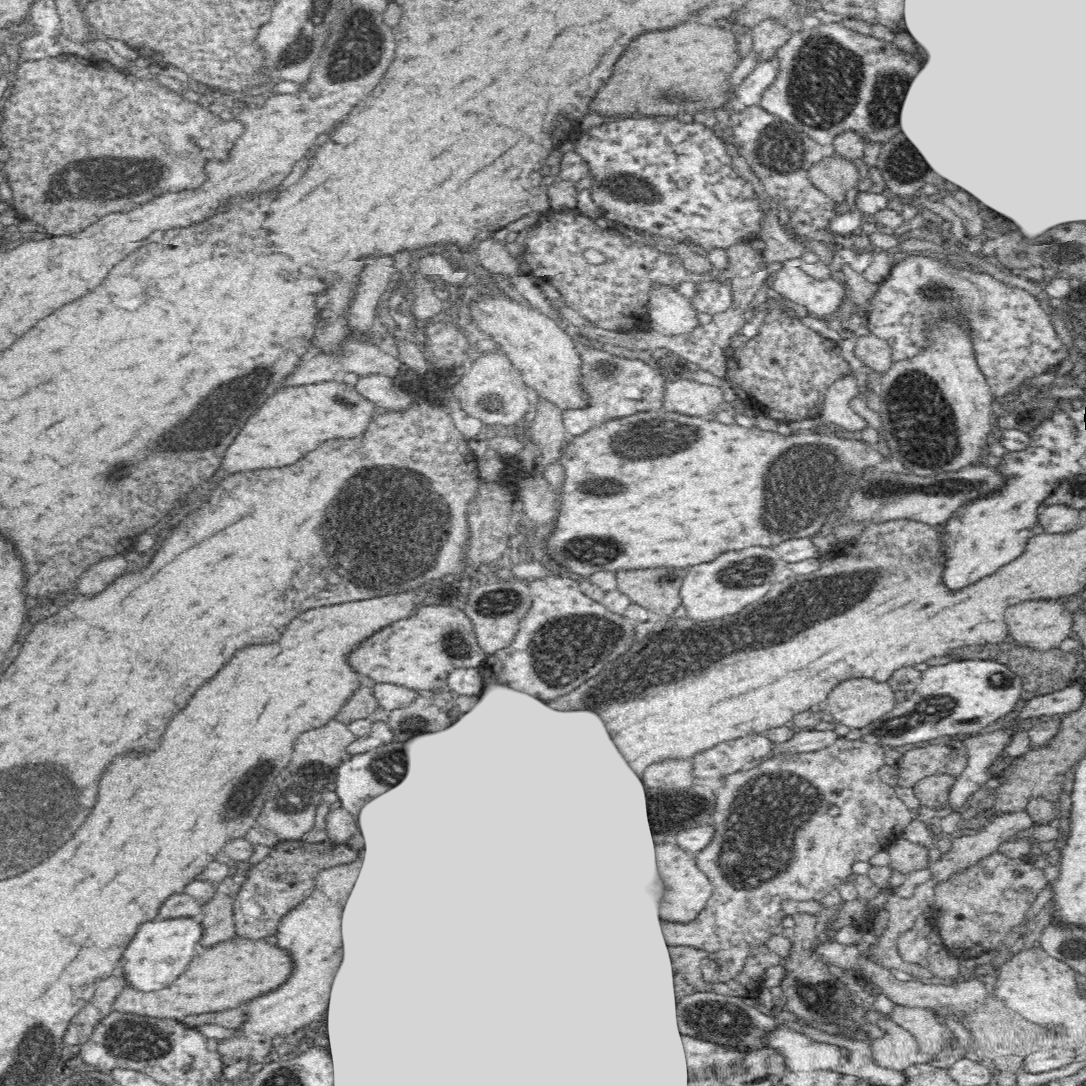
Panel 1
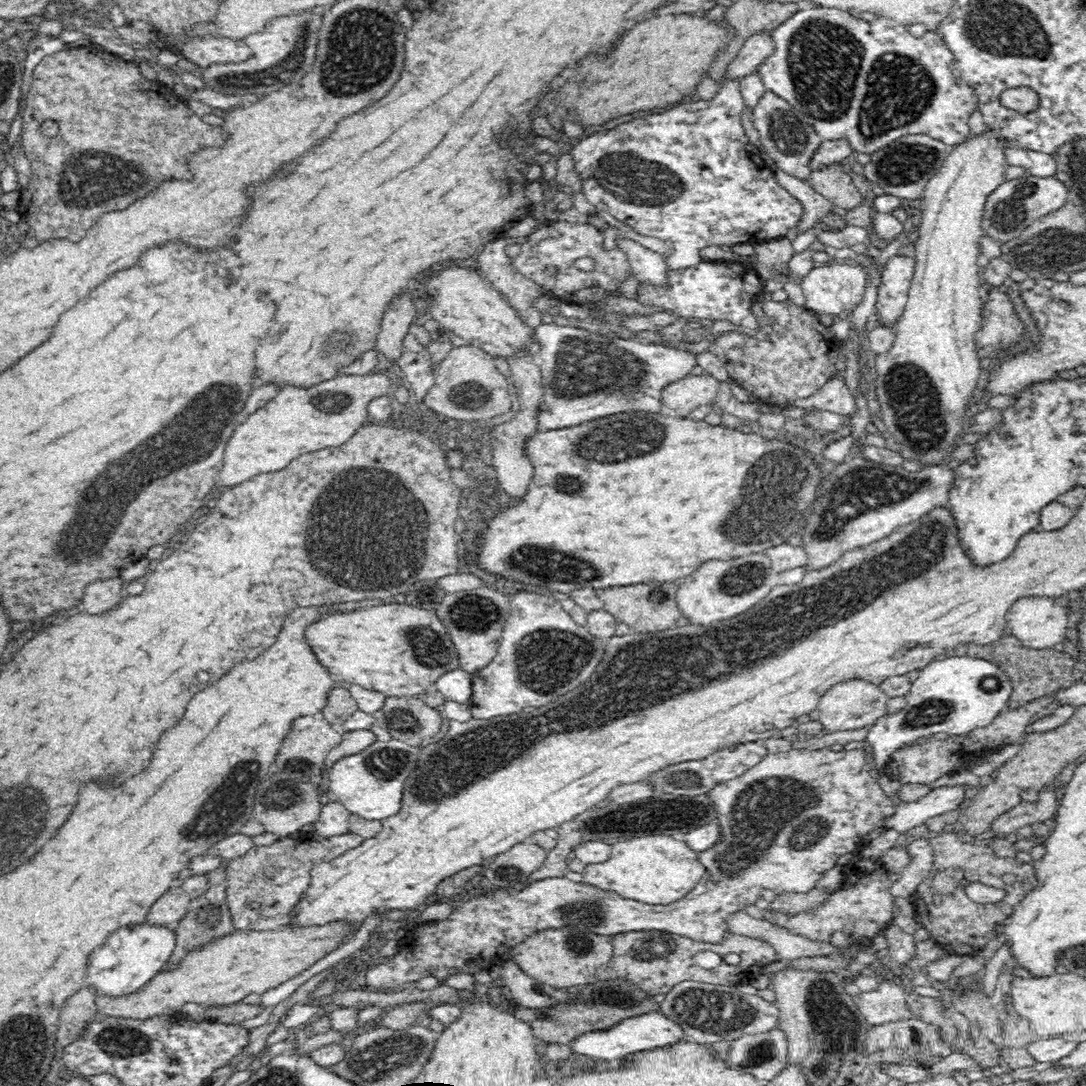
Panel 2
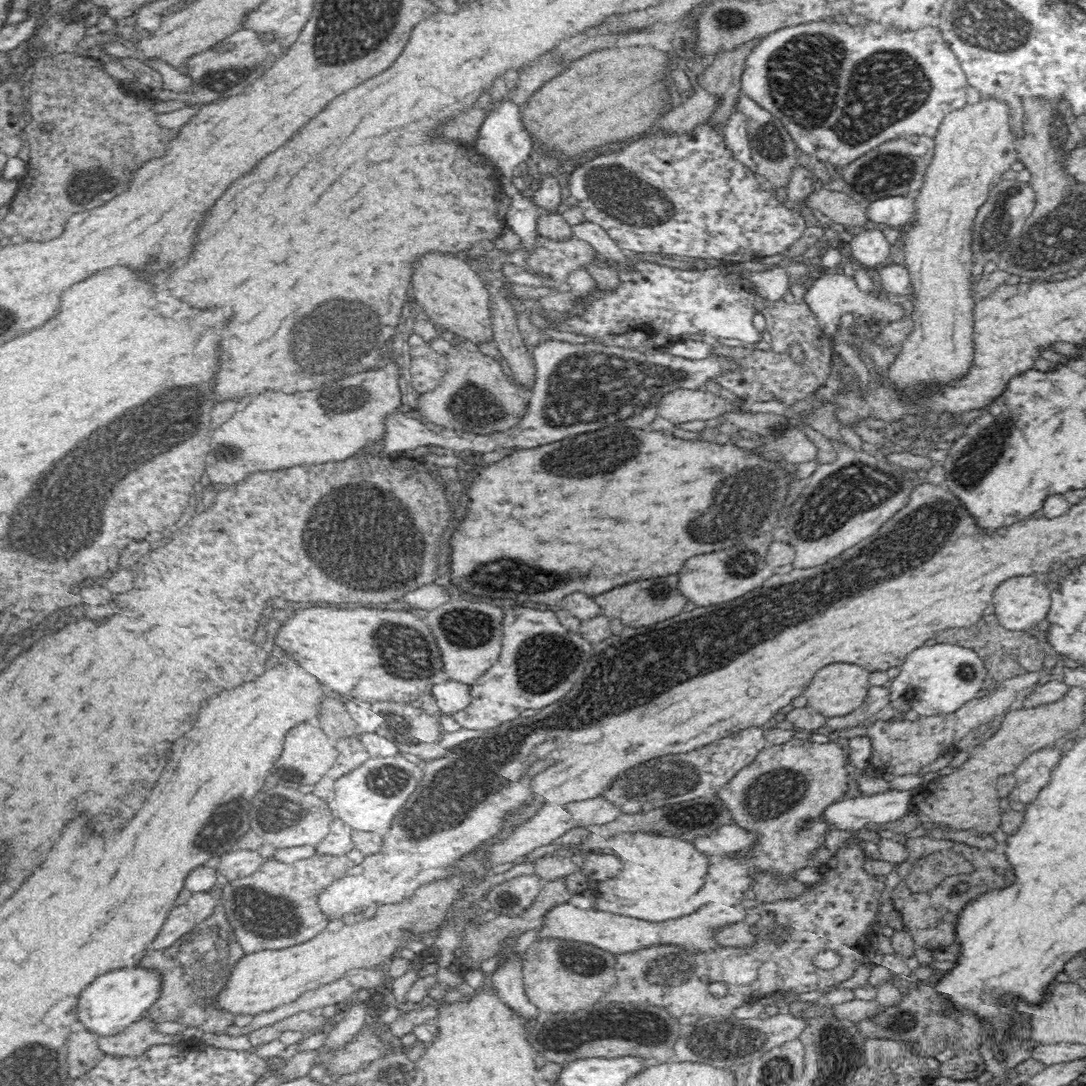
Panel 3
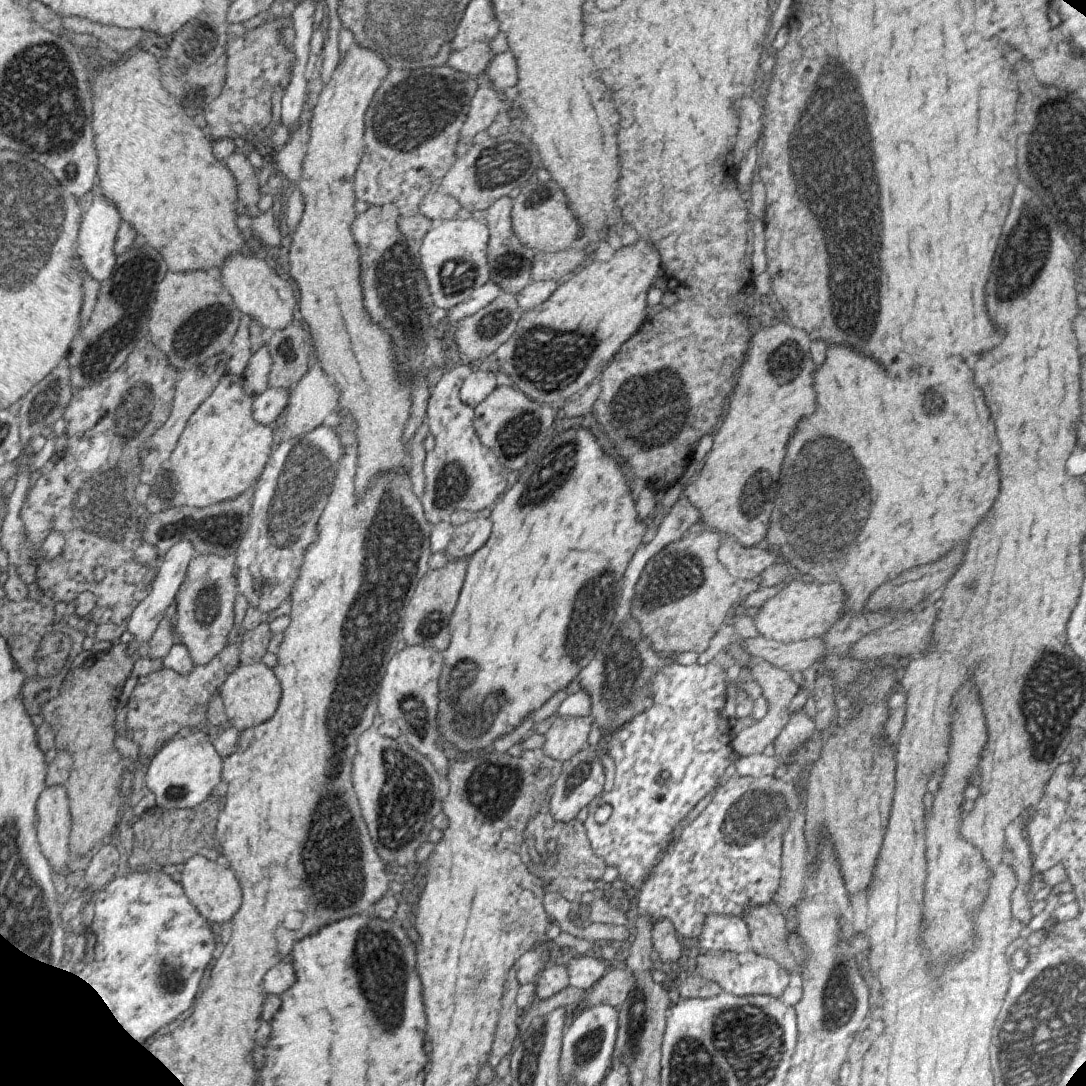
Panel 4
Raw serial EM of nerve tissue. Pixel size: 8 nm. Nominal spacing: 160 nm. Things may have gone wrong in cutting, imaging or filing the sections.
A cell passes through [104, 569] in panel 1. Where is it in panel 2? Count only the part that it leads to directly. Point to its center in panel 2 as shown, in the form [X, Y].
[101, 595]

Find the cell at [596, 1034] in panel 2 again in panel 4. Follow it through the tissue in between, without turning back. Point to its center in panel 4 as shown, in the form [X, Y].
[98, 225]

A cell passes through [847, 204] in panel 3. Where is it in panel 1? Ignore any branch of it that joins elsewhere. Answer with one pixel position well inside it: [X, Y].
[834, 175]

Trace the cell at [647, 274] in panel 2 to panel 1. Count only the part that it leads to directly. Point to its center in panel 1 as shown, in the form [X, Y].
[669, 313]

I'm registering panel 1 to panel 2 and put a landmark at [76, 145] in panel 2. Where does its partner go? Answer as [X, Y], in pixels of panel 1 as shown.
[65, 156]

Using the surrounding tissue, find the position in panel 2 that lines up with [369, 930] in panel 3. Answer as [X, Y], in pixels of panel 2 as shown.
[373, 911]

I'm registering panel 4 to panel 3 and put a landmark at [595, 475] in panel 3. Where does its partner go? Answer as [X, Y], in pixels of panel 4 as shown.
[563, 632]

